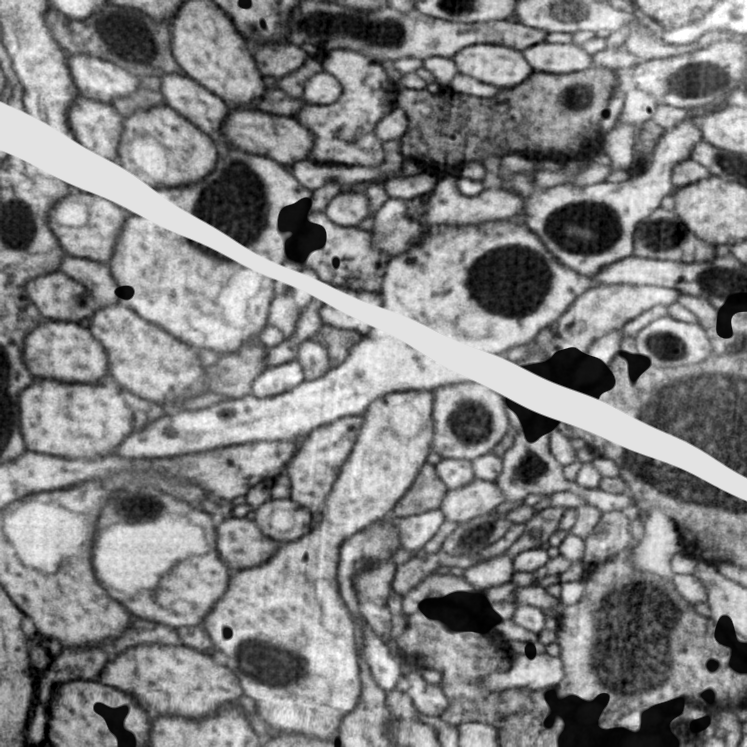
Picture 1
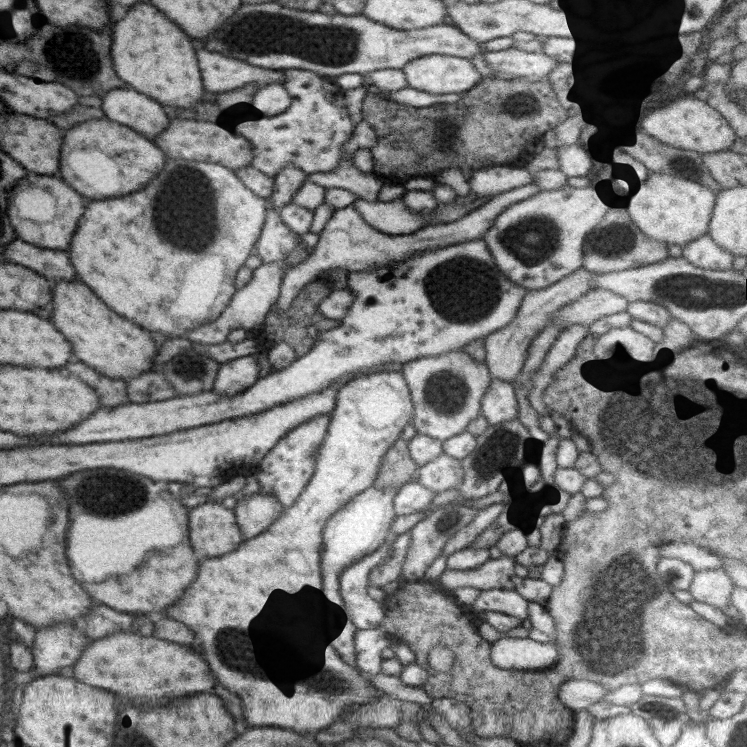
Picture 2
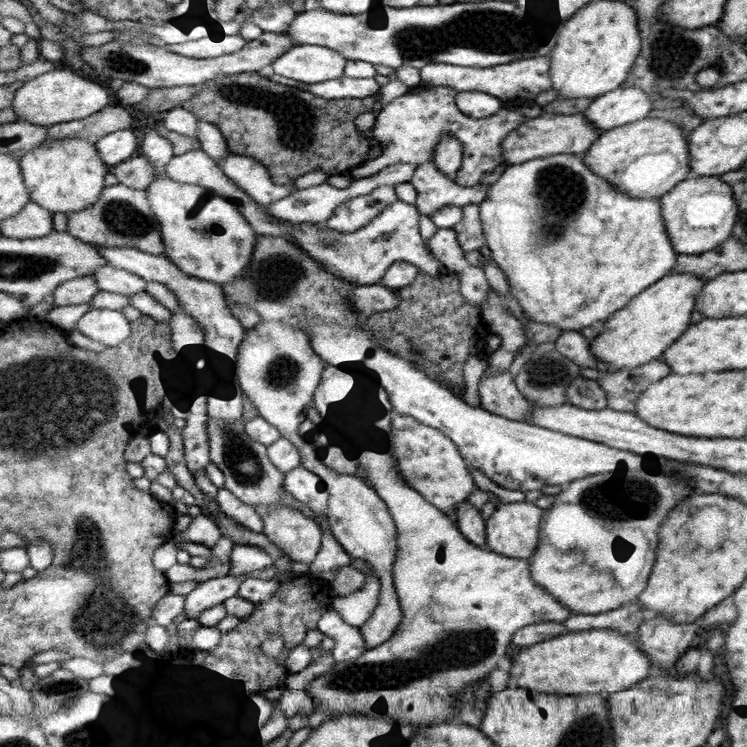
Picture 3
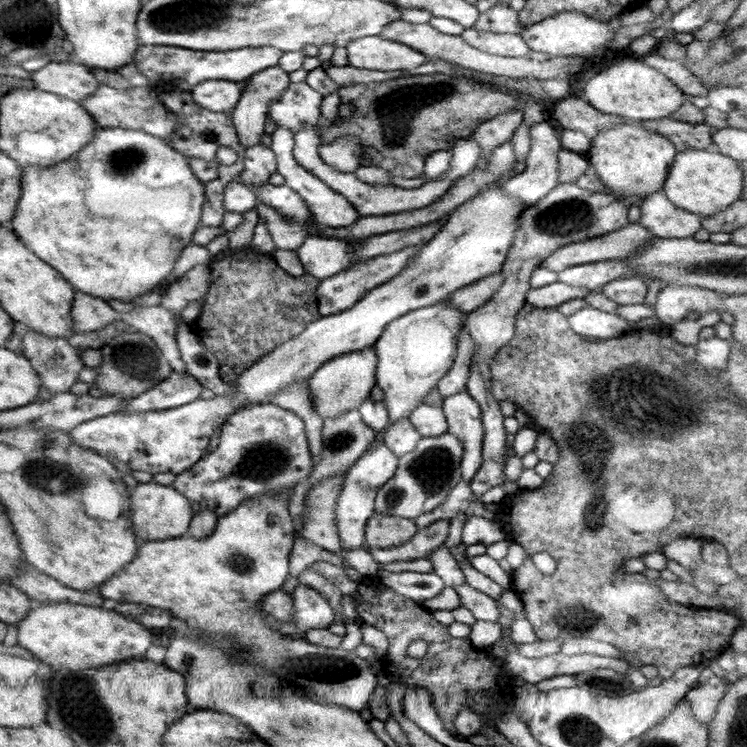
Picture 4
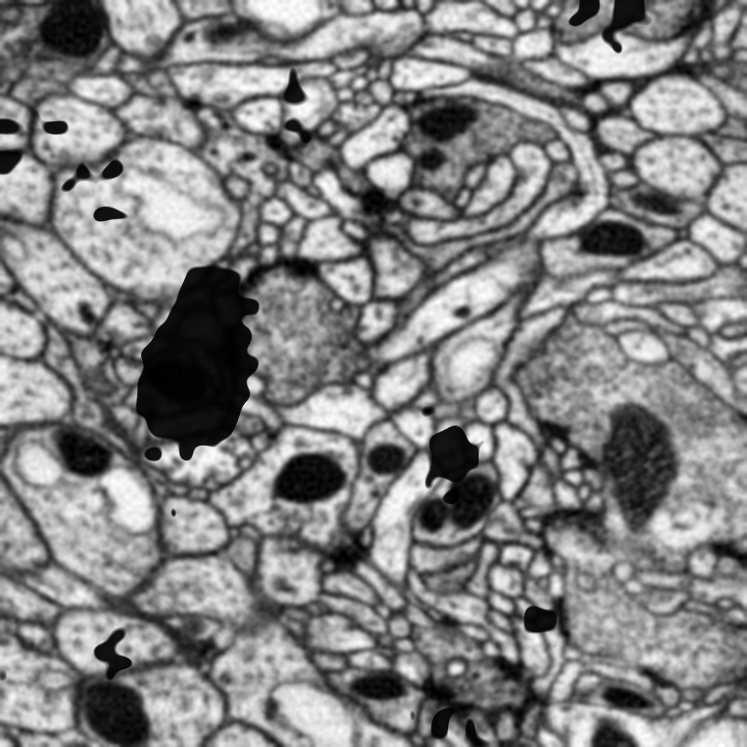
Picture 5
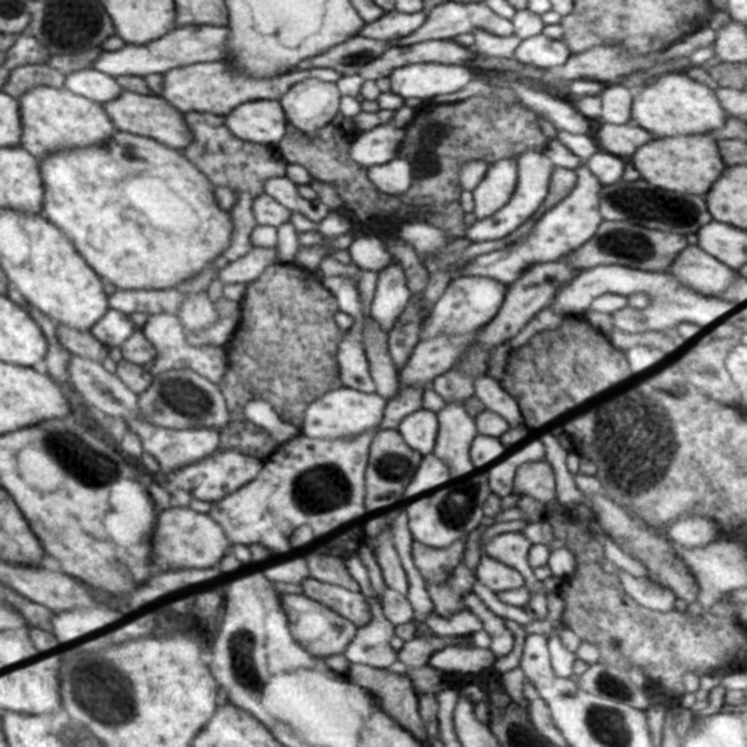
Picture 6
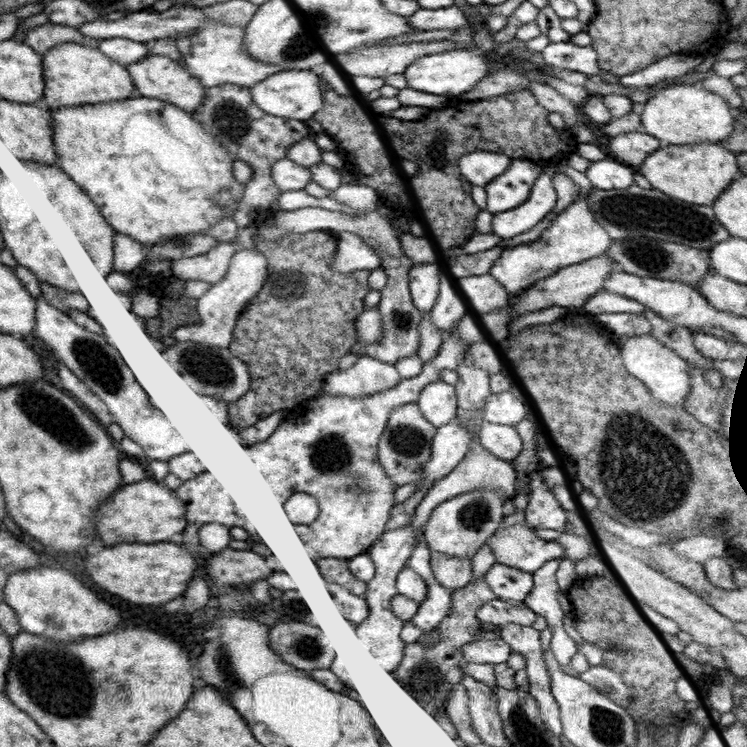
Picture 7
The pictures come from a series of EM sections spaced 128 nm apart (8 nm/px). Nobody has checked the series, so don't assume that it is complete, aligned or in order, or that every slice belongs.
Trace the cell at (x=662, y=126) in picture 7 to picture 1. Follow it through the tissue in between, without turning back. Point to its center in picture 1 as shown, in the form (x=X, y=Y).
(x=744, y=130)

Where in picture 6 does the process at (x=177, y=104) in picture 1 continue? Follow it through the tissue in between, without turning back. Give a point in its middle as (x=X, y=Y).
(x=99, y=88)

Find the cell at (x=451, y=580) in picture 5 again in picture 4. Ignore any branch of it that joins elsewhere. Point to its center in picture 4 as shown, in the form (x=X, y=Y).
(x=434, y=535)

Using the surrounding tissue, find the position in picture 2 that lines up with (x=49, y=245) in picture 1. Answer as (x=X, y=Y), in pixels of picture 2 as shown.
(x=17, y=241)

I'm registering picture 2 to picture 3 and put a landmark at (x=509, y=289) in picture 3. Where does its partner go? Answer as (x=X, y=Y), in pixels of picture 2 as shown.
(x=224, y=289)

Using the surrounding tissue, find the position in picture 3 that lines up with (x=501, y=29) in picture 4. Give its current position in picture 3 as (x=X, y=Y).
(x=197, y=34)

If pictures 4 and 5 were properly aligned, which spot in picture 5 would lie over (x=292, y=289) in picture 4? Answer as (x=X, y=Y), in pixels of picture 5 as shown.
(x=336, y=307)

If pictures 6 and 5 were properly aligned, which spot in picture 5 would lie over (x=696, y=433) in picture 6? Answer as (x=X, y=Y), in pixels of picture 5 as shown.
(x=706, y=453)

